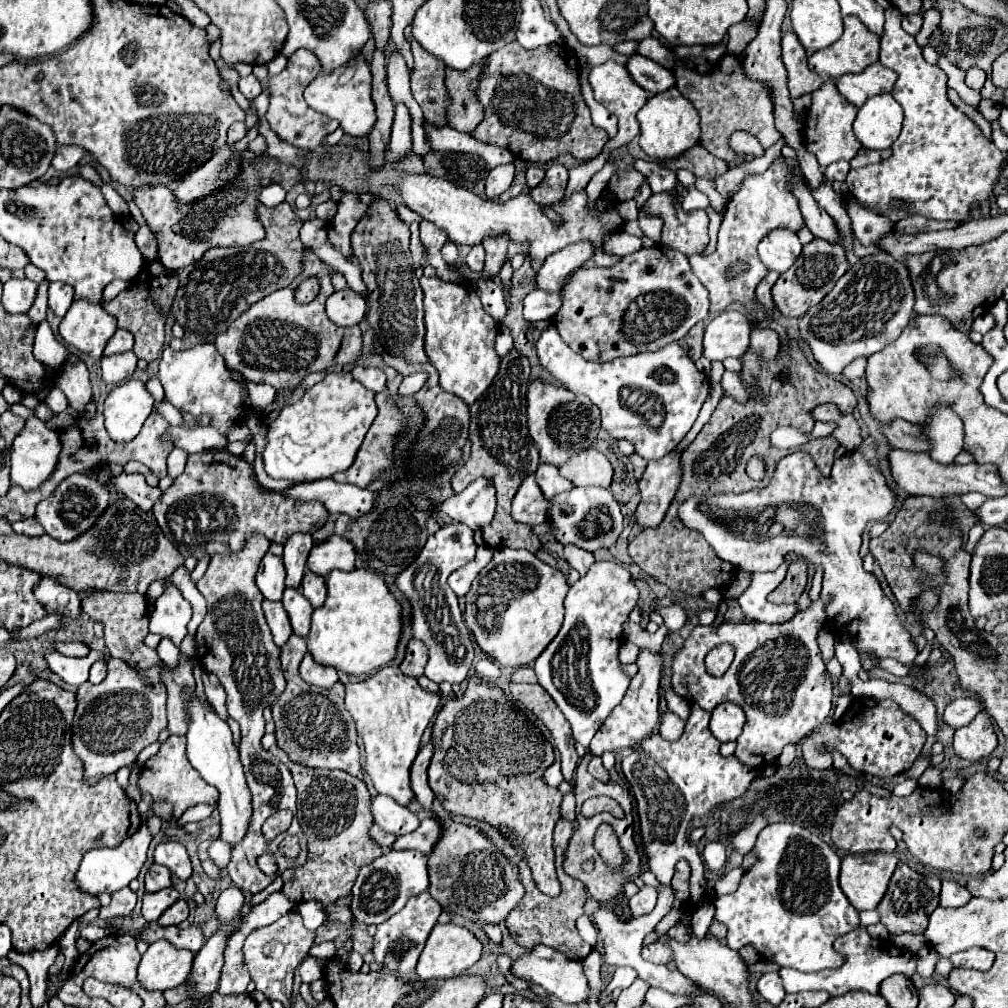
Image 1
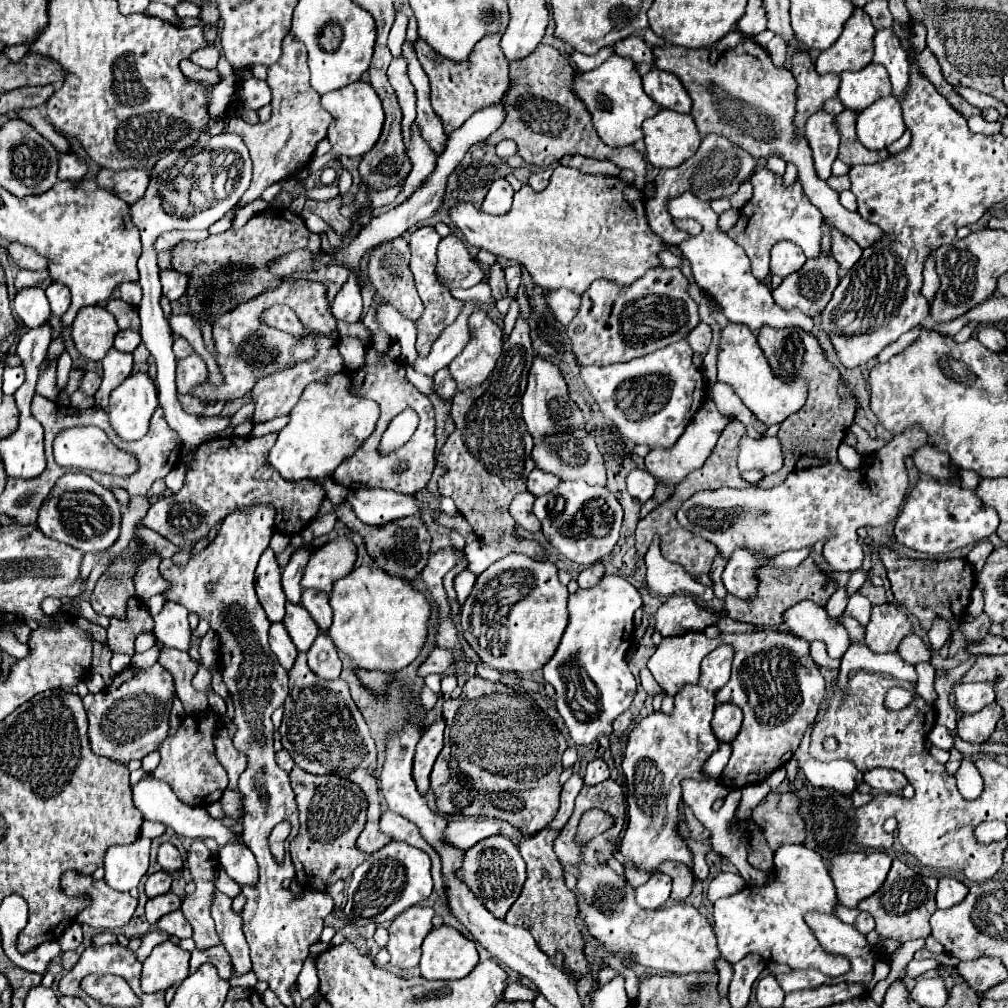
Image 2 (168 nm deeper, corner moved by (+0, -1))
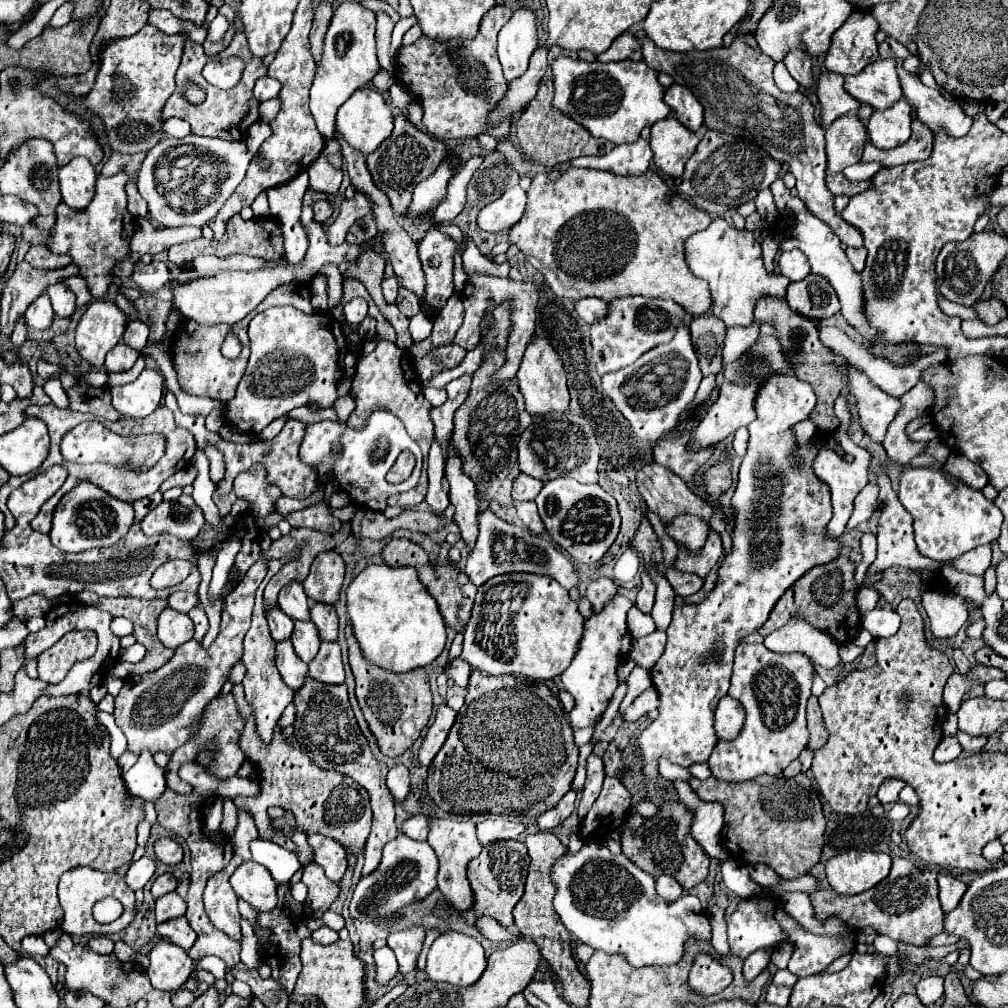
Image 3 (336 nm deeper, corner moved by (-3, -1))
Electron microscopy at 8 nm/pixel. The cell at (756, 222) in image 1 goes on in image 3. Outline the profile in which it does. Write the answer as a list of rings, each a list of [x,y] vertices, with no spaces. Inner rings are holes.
[[[777,178],[769,188],[773,192],[775,206],[777,206],[777,216],[773,220],[773,226],[781,230],[781,246],[779,246],[779,250],[781,252],[793,250],[793,248],[803,250],[807,260],[809,260],[809,264],[811,264],[811,272],[825,276],[831,282],[831,286],[835,288],[835,292],[839,296],[839,302],[841,302],[841,314],[845,316],[845,320],[849,324],[853,324],[863,334],[863,338],[867,342],[875,342],[875,330],[865,322],[865,316],[863,316],[861,276],[849,264],[847,254],[841,248],[841,240],[833,234],[833,230],[823,220],[819,220],[813,212],[809,212],[805,208],[805,204],[799,200],[799,196],[791,196],[791,192],[785,188],[781,178]],[[793,216],[795,216],[795,220],[793,220]],[[789,222],[797,222],[797,224],[789,224]]]

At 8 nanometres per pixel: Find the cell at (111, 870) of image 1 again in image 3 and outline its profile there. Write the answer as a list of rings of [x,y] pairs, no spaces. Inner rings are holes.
[[[141,856],[139,860],[131,862],[131,866],[125,874],[125,882],[131,890],[139,890],[151,880],[153,874],[155,874],[155,862],[149,856]]]

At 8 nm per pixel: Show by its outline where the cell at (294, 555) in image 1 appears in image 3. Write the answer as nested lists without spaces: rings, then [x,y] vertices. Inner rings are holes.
[[[297,580],[281,588],[279,606],[291,620],[309,620],[309,600],[303,592],[303,584]]]

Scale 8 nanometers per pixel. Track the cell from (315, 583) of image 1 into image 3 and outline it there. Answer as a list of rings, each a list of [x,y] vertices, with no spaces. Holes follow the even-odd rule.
[[[315,602],[311,606],[311,620],[315,622],[321,640],[337,640],[337,612],[335,612],[335,606]]]

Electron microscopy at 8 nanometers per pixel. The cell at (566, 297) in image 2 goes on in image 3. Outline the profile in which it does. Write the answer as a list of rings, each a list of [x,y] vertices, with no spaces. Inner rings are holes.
[[[581,298],[575,302],[575,312],[587,322],[591,324],[593,320],[605,316],[607,312],[607,302],[599,300],[599,298]]]

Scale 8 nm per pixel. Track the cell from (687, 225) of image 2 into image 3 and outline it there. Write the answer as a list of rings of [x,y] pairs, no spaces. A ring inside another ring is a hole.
[[[569,168],[561,174],[557,184],[547,182],[543,174],[533,178],[531,188],[527,190],[525,214],[511,226],[509,242],[545,276],[547,286],[557,296],[571,300],[595,296],[605,302],[617,296],[657,296],[675,300],[685,306],[691,316],[701,316],[711,310],[711,296],[705,280],[697,278],[685,264],[683,242],[709,224],[711,218],[705,210],[699,210],[677,192],[671,192],[671,188],[651,170],[643,176],[617,176],[607,170]]]

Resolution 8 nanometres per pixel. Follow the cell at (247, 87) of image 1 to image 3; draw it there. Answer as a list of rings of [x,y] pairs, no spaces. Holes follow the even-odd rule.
[[[265,76],[265,78],[261,78],[261,80],[255,82],[253,94],[255,94],[255,98],[257,98],[259,102],[265,102],[265,100],[277,98],[277,96],[279,96],[279,88],[281,88],[281,84],[279,84],[277,80]]]

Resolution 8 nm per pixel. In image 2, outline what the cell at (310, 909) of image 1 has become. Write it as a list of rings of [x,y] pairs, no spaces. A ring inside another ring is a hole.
[[[392,840],[382,850],[374,852],[374,856],[368,856],[354,870],[350,886],[346,890],[348,902],[344,908],[344,918],[352,926],[366,926],[366,924],[382,926],[384,922],[394,920],[406,908],[426,900],[430,892],[432,892],[430,856],[424,850],[414,848],[406,842]]]

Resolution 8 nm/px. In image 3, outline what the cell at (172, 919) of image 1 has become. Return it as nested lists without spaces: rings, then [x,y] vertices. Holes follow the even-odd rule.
[[[179,916],[179,918],[171,918],[163,924],[157,926],[157,932],[163,936],[163,938],[169,938],[173,944],[181,946],[183,950],[189,950],[195,942],[195,932],[193,928],[189,926],[187,918],[185,916]]]

